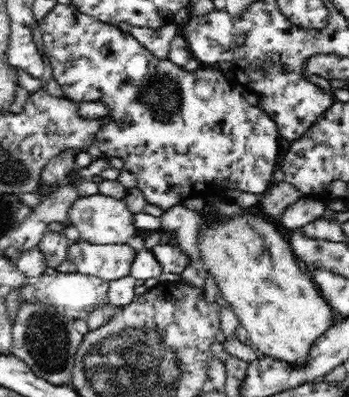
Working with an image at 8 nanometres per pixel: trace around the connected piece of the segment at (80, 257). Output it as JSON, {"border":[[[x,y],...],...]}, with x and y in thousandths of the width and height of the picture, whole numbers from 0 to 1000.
{"border":[[[252,607],[192,615],[192,652],[226,690],[252,690],[309,710],[372,695],[393,632],[361,615],[258,615]]]}

